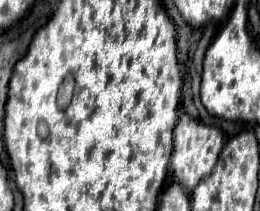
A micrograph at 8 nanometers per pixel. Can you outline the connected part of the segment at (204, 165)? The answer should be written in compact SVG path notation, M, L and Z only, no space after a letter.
M183 113L173 131L173 141L175 141L175 147L173 147L173 155L171 155L171 163L169 163L173 169L173 177L177 183L183 185L183 189L187 193L193 193L197 183L203 181L205 177L209 177L211 169L215 167L219 153L225 145L225 135L221 129L203 125L203 123L195 121L193 117L189 117L187 113Z

